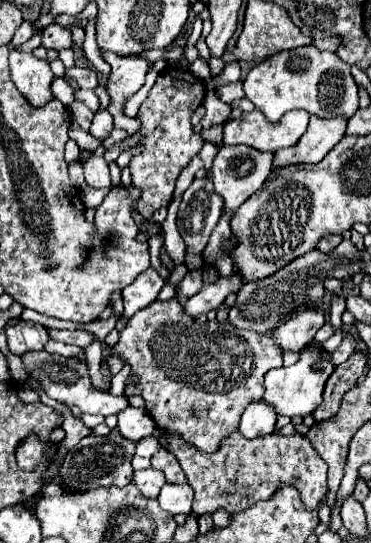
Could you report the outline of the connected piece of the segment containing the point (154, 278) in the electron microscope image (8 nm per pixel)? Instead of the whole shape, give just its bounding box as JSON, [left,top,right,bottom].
[121,268,161,312]

